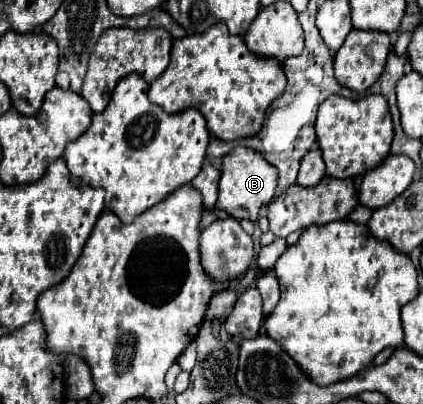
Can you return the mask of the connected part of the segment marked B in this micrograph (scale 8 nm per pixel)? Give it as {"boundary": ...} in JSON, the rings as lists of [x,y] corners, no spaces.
{"boundary":[[[234,147],[222,161],[222,175],[218,183],[218,201],[216,207],[230,213],[236,219],[252,219],[256,221],[260,207],[266,205],[276,195],[276,167],[272,167],[258,151],[250,147]]]}

